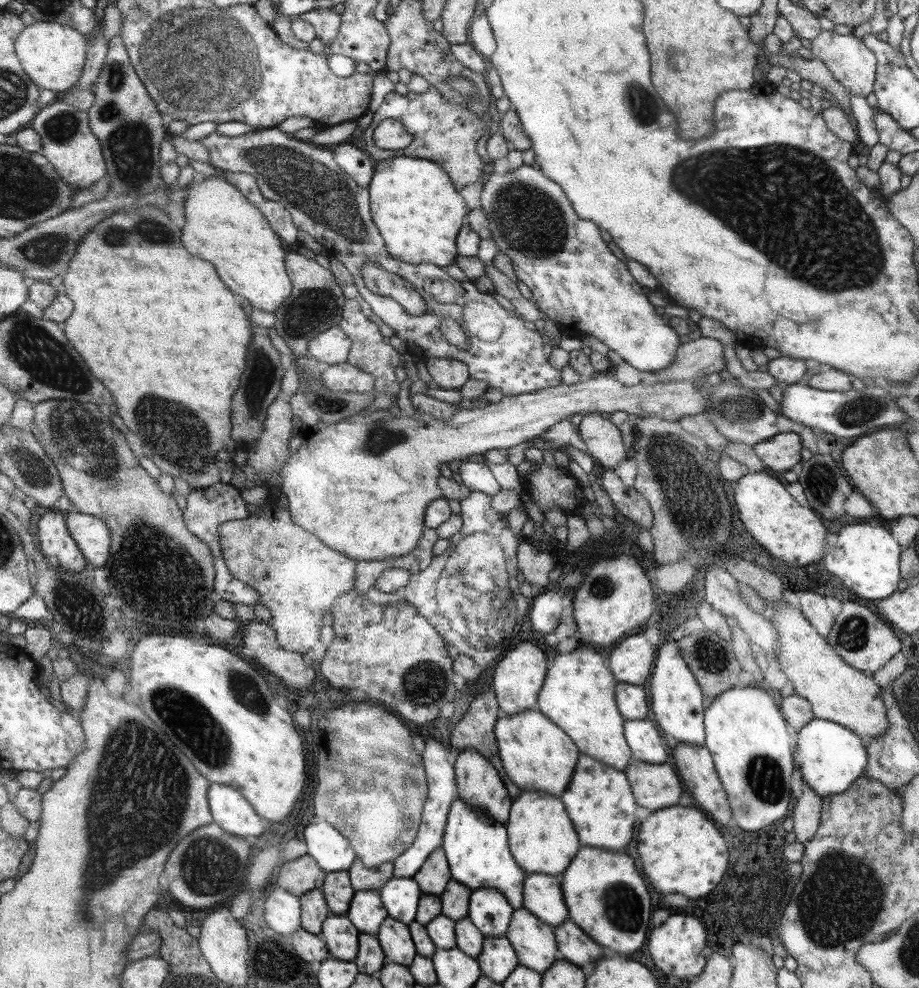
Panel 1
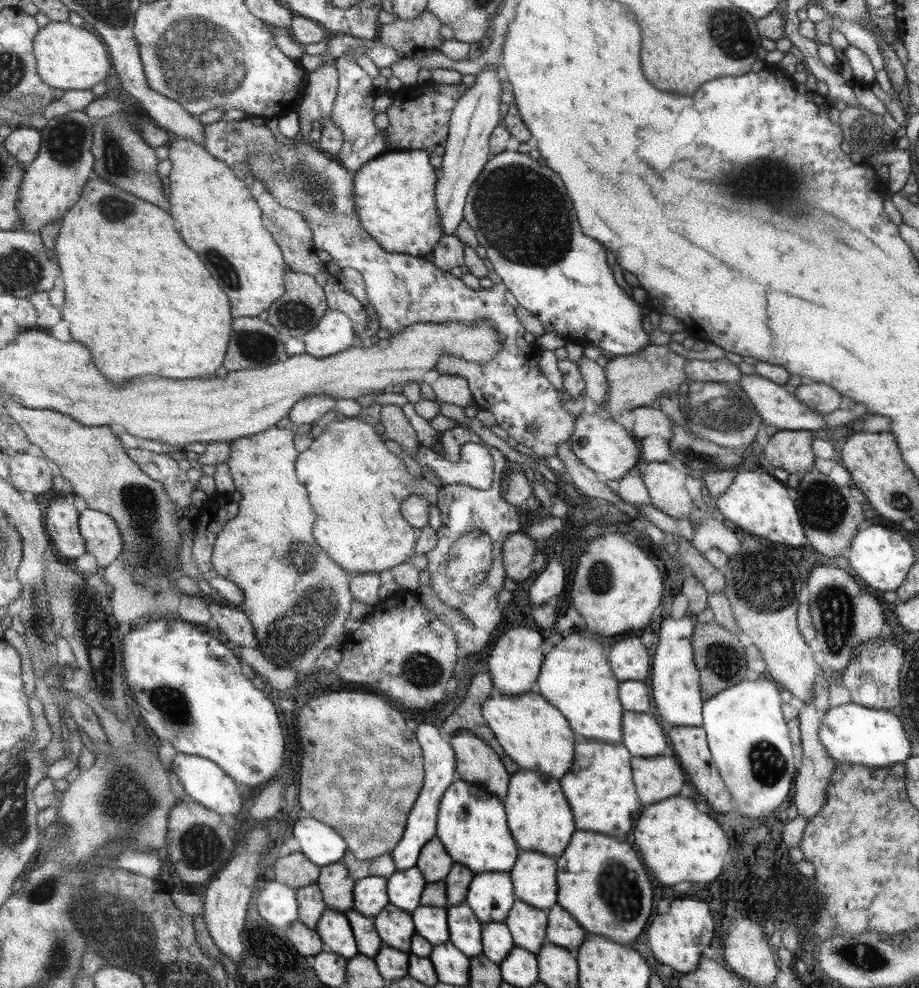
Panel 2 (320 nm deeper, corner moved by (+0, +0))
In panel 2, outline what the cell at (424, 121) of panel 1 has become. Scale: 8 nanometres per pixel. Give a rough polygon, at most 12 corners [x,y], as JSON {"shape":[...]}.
{"shape":[[465,84],[402,86],[386,109],[389,151],[441,170]]}

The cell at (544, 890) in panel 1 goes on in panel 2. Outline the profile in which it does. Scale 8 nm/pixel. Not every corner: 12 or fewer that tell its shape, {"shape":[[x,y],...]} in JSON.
{"shape":[[519,850],[514,896],[544,911],[557,902],[557,860]]}

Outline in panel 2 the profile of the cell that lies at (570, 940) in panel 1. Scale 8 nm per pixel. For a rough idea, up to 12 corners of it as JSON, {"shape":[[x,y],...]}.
{"shape":[[556,902],[547,910],[548,943],[576,950],[585,932]]}

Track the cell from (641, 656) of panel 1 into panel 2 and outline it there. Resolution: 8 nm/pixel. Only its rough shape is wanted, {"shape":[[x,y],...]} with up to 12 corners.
{"shape":[[639,638],[611,646],[611,668],[619,680],[643,680],[649,654]]}

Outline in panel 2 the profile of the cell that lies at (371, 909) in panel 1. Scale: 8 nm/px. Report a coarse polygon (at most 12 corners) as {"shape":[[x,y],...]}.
{"shape":[[388,878],[356,882],[354,908],[375,917],[390,903]]}

